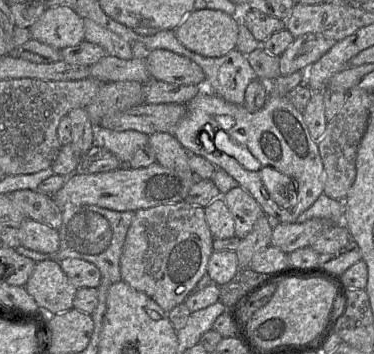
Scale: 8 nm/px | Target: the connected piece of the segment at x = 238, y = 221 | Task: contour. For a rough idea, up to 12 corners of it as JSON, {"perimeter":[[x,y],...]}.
{"perimeter":[[240,186],[224,201],[234,219],[235,236],[244,239],[264,214]]}

